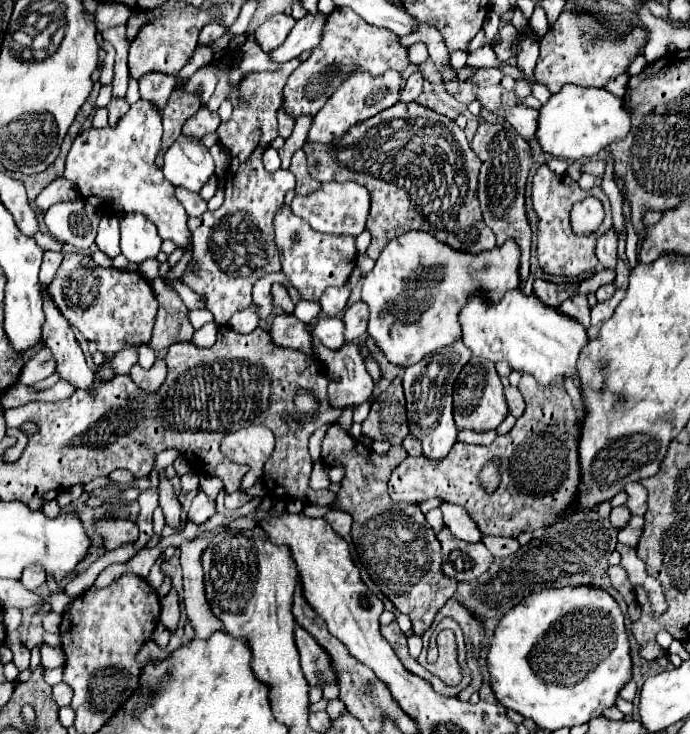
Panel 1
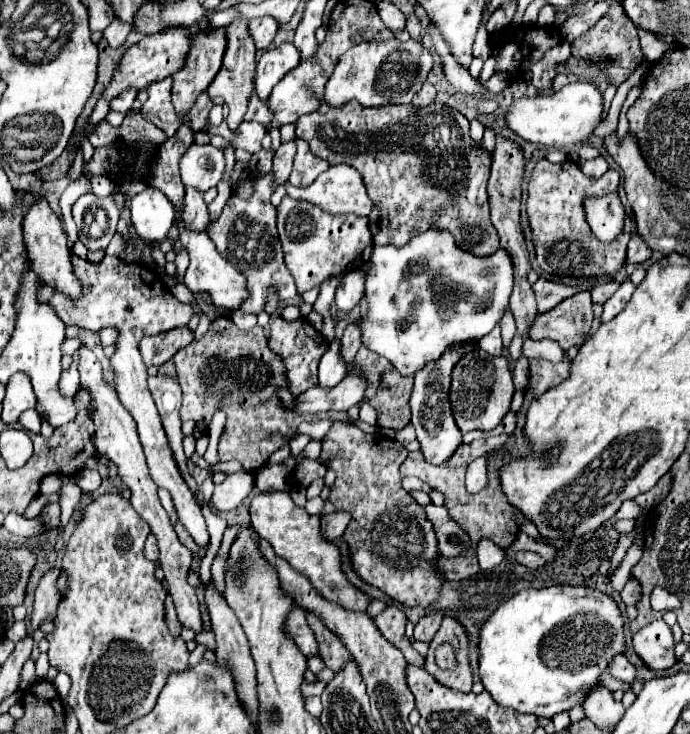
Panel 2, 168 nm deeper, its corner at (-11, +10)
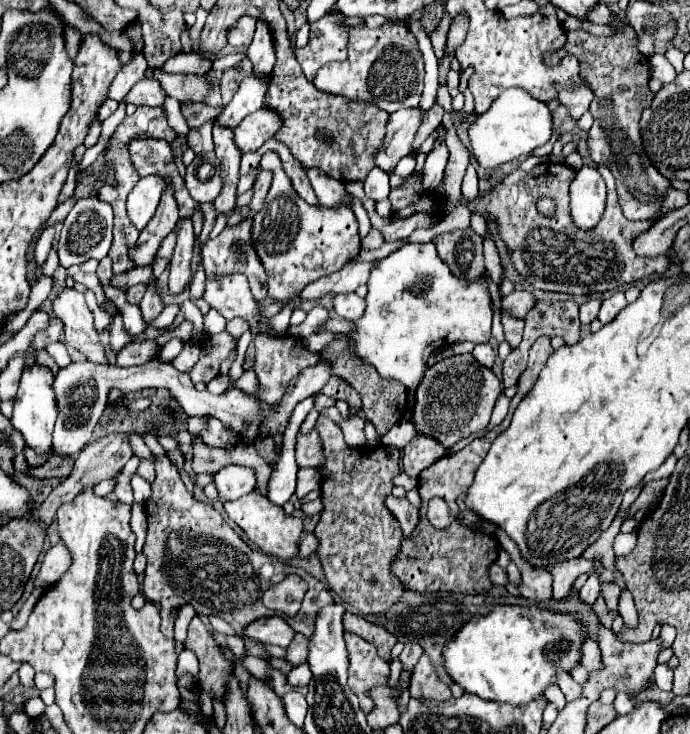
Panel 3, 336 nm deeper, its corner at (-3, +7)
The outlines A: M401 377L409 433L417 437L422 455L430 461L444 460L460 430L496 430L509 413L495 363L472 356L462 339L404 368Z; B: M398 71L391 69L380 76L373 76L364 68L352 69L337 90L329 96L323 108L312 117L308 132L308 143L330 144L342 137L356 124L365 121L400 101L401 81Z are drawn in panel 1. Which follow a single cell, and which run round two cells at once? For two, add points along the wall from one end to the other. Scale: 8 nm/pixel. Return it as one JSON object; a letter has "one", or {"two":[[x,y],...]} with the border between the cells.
{"A":{"two":[[472,356],[458,372],[452,386],[452,415],[454,423],[459,430]]},"B":"one"}

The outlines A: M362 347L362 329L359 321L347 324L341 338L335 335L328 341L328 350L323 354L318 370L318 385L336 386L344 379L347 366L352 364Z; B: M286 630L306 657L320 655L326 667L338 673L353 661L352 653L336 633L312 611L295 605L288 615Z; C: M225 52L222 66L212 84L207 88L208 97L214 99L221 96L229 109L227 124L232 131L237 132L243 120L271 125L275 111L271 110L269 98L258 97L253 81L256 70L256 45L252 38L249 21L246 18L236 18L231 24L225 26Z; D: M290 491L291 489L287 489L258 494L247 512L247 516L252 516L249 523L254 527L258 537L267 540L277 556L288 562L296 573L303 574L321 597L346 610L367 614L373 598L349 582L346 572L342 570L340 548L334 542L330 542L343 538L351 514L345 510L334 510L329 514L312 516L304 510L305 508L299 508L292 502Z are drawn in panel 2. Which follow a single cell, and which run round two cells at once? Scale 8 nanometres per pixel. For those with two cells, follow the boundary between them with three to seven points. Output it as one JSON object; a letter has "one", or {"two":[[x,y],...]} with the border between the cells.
{"A":{"two":[[341,338],[342,357],[349,363]]},"B":{"two":[[307,611],[305,614],[307,624],[313,631],[319,654]]},"C":{"two":[[253,87],[248,95],[243,119]]},"D":{"two":[[321,515],[320,531],[329,540]]}}

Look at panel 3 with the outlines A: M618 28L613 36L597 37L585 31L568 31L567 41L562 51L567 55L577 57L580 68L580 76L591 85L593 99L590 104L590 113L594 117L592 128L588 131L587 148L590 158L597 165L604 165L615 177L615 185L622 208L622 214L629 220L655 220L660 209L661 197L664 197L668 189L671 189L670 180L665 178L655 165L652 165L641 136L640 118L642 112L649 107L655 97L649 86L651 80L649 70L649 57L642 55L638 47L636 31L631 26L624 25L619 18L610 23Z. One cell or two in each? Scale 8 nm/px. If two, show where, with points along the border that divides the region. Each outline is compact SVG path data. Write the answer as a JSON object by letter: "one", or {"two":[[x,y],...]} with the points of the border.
{"A":"one"}

